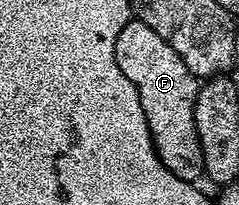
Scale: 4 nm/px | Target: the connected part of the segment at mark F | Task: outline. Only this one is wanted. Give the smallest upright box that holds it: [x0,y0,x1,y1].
[115,20,204,182]

